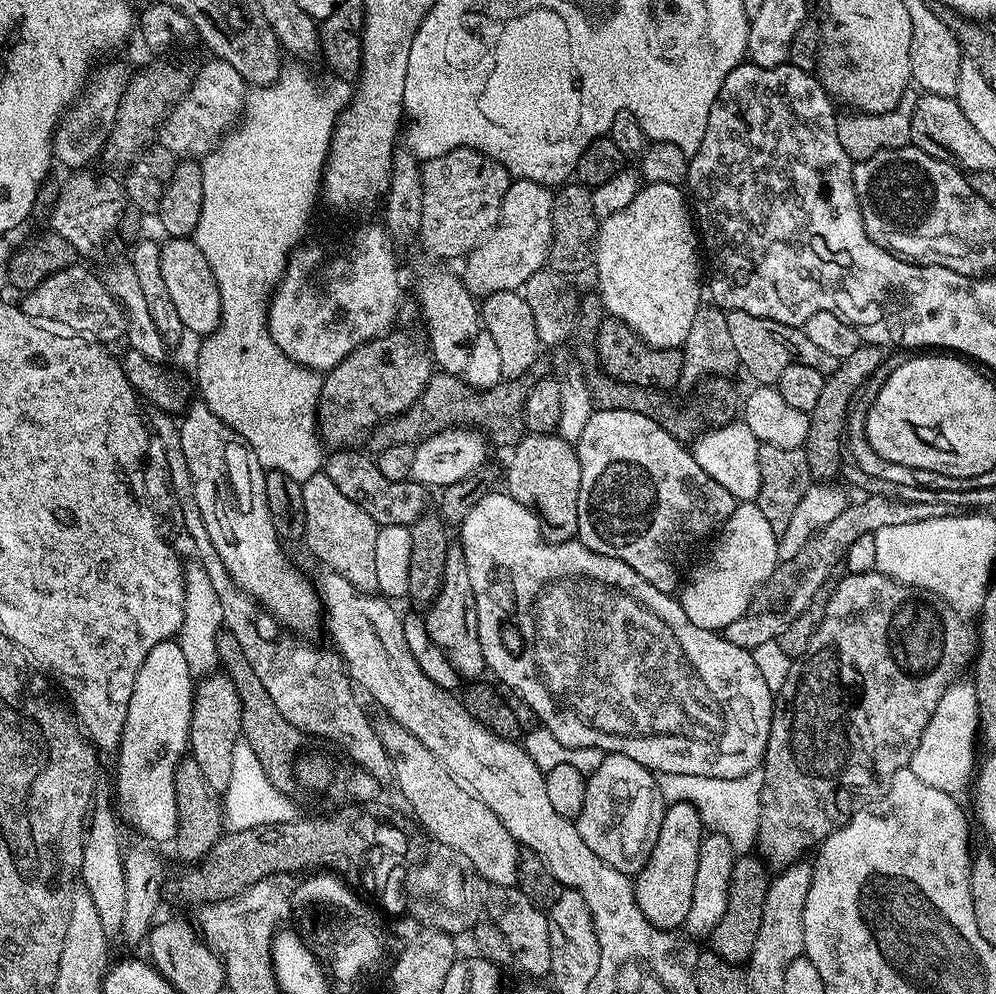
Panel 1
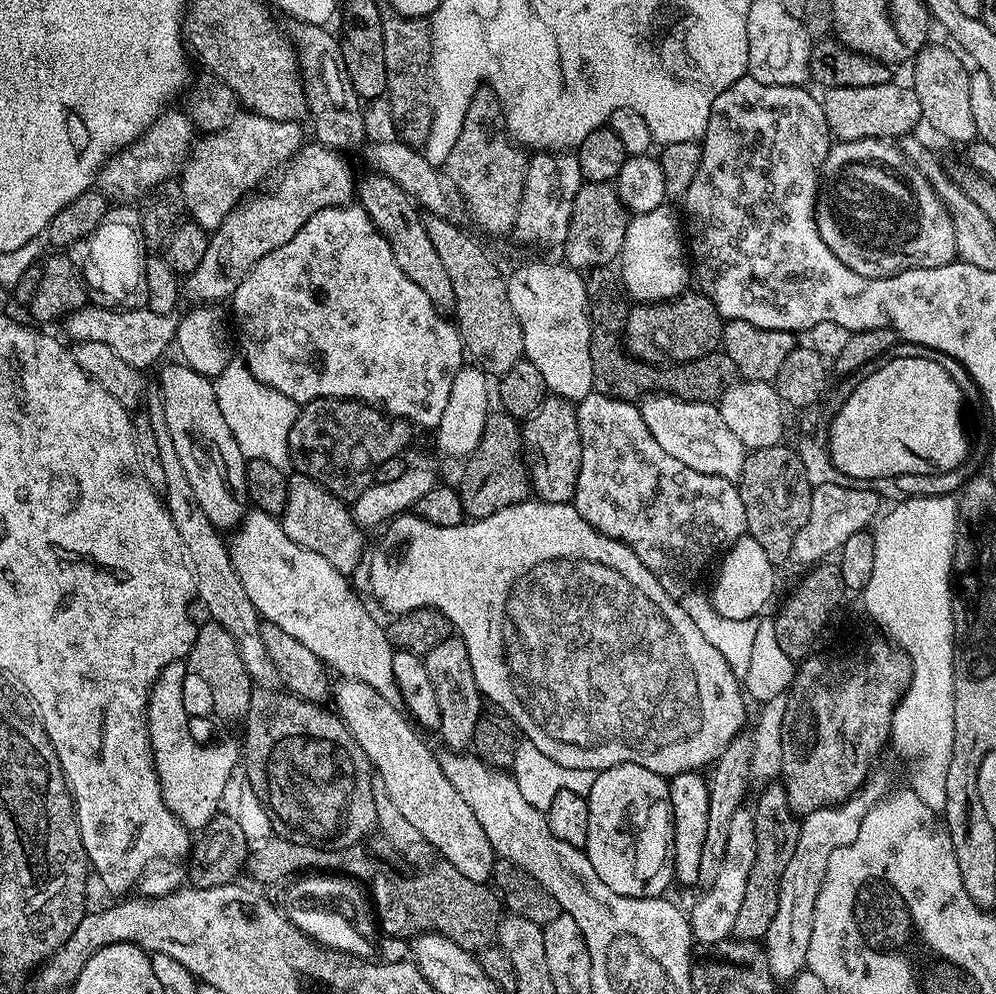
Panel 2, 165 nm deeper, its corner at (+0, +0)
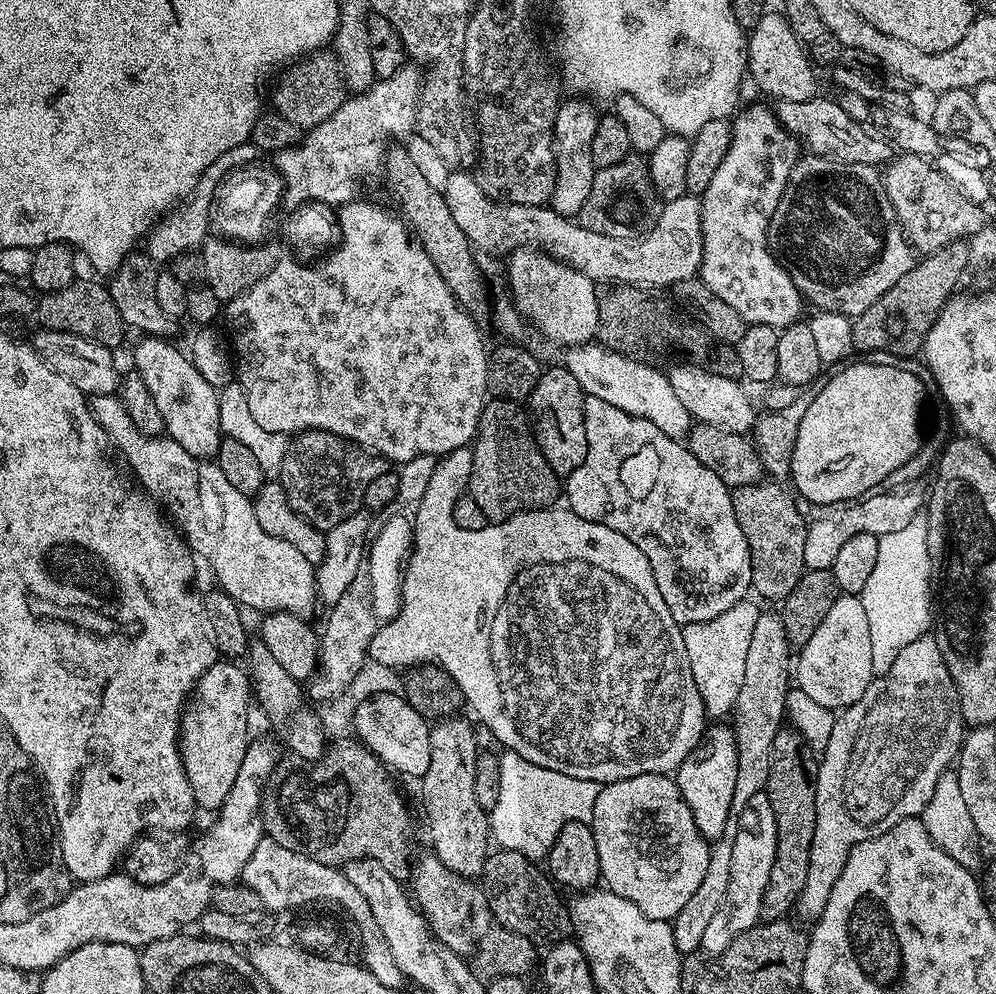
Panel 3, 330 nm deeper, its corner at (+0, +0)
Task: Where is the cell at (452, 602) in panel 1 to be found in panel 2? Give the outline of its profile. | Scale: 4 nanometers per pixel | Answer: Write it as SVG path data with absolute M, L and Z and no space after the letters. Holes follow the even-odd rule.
M449 635L434 650L423 657L426 674L430 674L430 682L434 686L434 695L438 698L440 711L440 727L438 735L448 743L452 750L464 750L471 745L474 738L474 726L482 719L480 704L482 697L478 690L478 682L474 682L474 670L470 666L470 654L466 650L463 639L459 635Z

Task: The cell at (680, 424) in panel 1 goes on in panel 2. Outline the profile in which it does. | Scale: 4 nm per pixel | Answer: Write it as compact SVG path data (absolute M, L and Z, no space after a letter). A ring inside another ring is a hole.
M612 266L591 269L584 281L586 294L590 305L592 317L592 333L590 334L590 358L592 359L592 378L595 391L609 396L611 400L626 400L636 402L642 394L667 394L677 396L683 400L690 400L694 404L710 404L719 401L738 382L738 373L734 362L730 362L728 355L723 350L706 354L697 360L681 360L663 364L648 364L645 360L638 360L627 348L624 347L624 324L628 320L630 300L626 295L617 269Z

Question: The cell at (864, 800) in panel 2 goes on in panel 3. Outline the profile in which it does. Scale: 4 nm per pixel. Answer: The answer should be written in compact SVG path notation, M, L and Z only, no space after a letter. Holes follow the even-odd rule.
M925 634L910 642L910 646L903 648L887 665L885 672L888 672L885 676L877 675L869 682L862 698L835 717L829 742L819 757L810 870L806 870L806 886L802 886L794 909L801 921L820 919L822 910L826 910L826 902L830 902L830 890L834 890L834 882L838 882L842 866L846 866L846 858L850 858L854 846L878 838L878 834L886 834L886 830L898 826L898 822L922 816L930 798L934 797L938 778L949 771L964 742L966 725L958 702L958 690L942 658L942 650L938 650L931 635Z

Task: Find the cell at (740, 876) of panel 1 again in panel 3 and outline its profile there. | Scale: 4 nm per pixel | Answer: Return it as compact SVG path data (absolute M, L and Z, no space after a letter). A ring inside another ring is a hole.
M781 726L774 734L774 746L770 750L770 774L767 794L774 810L774 822L778 826L778 846L774 854L774 867L770 870L770 882L766 882L766 894L762 894L761 921L783 920L795 909L798 894L806 886L806 870L810 870L810 842L814 842L816 821L816 769L818 756L800 731L792 726Z

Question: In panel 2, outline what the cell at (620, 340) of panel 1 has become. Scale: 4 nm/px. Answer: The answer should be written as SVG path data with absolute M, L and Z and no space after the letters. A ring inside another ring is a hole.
M688 290L675 300L659 304L637 303L624 324L624 347L636 359L648 364L697 360L723 345L725 323L708 296L699 290Z

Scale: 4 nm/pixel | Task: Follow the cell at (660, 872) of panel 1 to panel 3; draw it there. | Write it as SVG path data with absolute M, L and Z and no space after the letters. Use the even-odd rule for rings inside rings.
M712 722L707 725L694 750L680 763L674 773L674 779L686 806L690 806L690 814L694 816L694 826L711 842L716 840L726 830L726 818L730 818L730 802L734 798L734 782L738 782L738 746L736 745L736 730L731 723Z

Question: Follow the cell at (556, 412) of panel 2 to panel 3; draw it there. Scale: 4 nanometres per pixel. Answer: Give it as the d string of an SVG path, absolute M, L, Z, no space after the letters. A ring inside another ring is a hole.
M557 366L545 367L541 371L538 382L526 401L538 446L546 462L550 462L550 466L561 478L567 478L574 470L578 470L578 466L582 466L582 458L586 458L588 443L584 425L584 397L584 392L578 386L578 378L574 378L568 368Z

